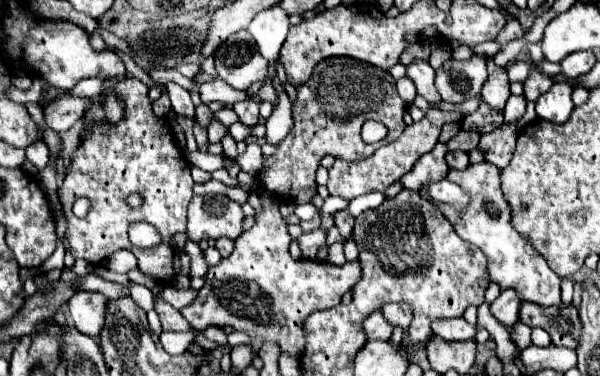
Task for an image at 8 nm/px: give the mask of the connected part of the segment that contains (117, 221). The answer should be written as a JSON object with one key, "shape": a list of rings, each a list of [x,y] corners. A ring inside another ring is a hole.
{"shape":[[[124,78],[114,86],[126,100],[126,114],[116,126],[98,124],[86,130],[80,146],[72,154],[72,164],[60,186],[60,202],[68,220],[66,240],[74,258],[84,258],[90,264],[102,264],[110,254],[120,248],[134,252],[140,272],[160,282],[174,278],[174,248],[170,240],[174,234],[186,230],[186,210],[192,200],[194,180],[190,166],[180,152],[172,126],[166,118],[156,118],[148,100],[148,86],[136,78]],[[132,192],[142,194],[144,204],[132,210],[124,204],[124,198]],[[78,196],[92,200],[90,214],[86,218],[72,216],[72,204]],[[132,222],[150,222],[162,234],[162,242],[154,248],[136,248],[128,240],[128,226]]]}

